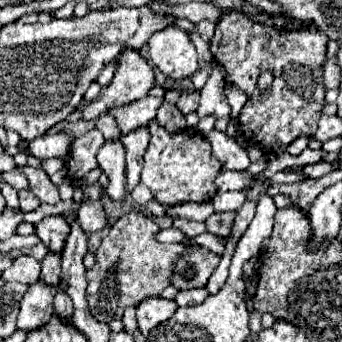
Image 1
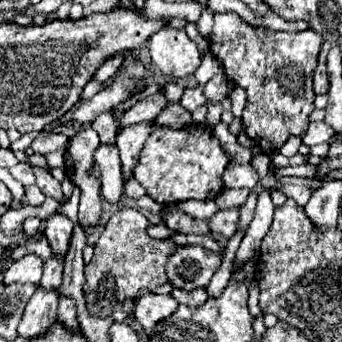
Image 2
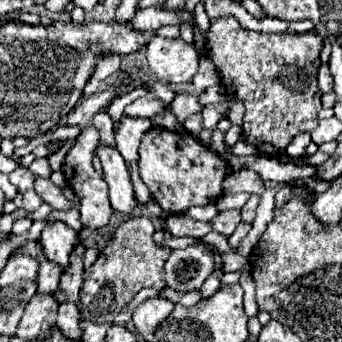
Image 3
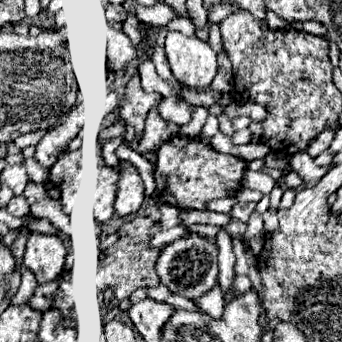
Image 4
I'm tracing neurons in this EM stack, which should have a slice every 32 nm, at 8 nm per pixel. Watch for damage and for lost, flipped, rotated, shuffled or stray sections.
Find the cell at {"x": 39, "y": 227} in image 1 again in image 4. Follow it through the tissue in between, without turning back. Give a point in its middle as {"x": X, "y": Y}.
{"x": 45, "y": 255}

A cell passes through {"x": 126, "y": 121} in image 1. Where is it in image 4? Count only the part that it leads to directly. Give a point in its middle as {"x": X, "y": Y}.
{"x": 173, "y": 110}

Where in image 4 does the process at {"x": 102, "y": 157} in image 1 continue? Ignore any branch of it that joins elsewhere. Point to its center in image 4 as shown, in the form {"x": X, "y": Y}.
{"x": 130, "y": 187}

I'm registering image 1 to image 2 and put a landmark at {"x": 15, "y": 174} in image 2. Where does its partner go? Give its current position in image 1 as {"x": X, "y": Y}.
{"x": 11, "y": 180}

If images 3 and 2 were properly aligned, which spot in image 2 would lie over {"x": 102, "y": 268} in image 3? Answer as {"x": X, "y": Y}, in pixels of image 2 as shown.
{"x": 99, "y": 264}

